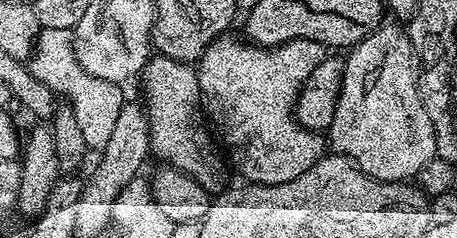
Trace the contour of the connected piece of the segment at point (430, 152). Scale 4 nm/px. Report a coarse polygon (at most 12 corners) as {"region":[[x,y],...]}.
{"region":[[407,29],[344,58],[326,142],[378,182],[437,157]]}

